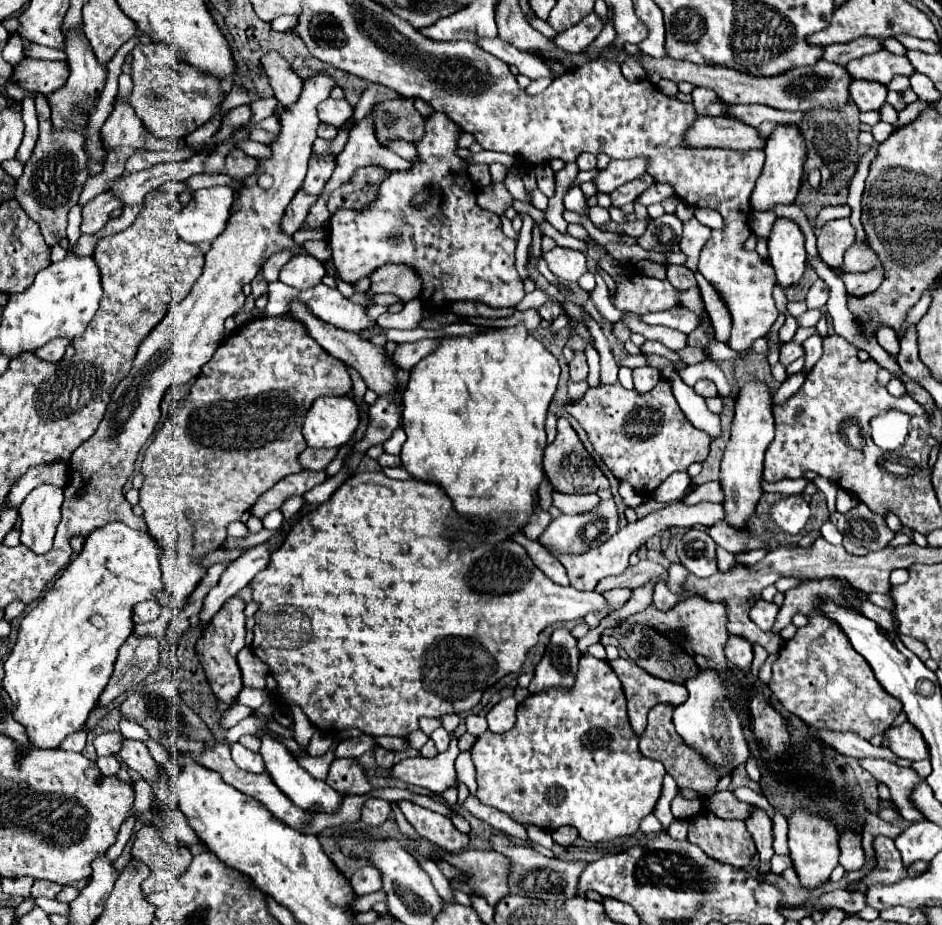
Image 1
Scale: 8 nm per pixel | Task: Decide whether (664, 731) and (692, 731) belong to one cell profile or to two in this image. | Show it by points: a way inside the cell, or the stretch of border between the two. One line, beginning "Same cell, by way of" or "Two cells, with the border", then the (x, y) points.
Two cells, with the border (674, 708), (673, 722), (683, 744), (701, 753), (702, 757), (719, 772), (721, 778)

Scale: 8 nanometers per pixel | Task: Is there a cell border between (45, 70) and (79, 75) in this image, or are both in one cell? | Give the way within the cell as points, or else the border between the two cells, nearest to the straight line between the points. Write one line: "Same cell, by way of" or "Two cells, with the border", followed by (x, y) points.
Two cells, with the border (47, 96), (61, 89), (62, 85), (66, 84), (70, 76), (70, 70), (65, 61)

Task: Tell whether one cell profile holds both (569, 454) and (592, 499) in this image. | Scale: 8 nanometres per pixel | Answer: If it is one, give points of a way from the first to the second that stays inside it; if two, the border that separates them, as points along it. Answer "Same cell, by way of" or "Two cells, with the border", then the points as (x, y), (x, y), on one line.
Two cells, with the border (554, 490), (559, 491), (560, 493), (567, 494), (597, 493)

